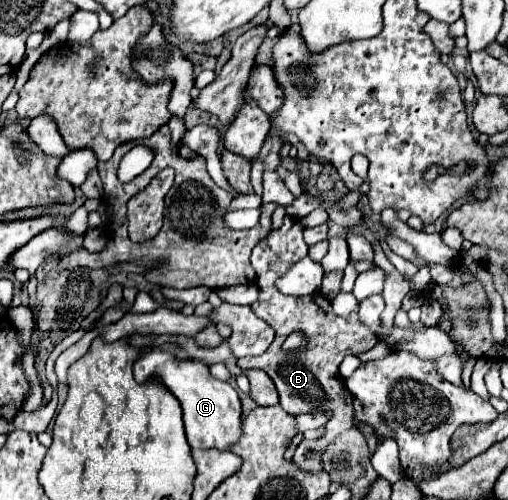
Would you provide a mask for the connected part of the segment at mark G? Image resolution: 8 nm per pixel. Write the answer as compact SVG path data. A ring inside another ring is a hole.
M147 348L143 356L135 362L135 380L145 382L157 376L181 402L185 434L191 450L217 448L229 450L241 438L241 400L233 386L221 382L209 374L205 362L199 360L173 360L171 354Z

